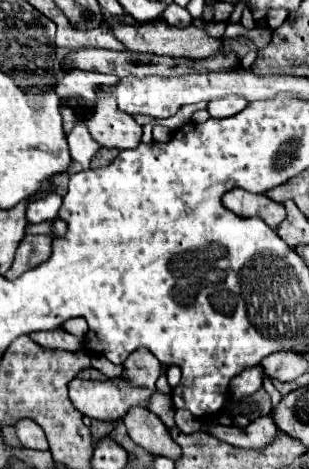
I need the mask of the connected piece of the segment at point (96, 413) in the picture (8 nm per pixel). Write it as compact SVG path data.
M139 348L129 355L129 361L125 363L125 375L123 381L113 379L113 381L85 381L85 379L73 379L69 383L69 399L71 403L87 417L91 419L103 419L103 421L115 421L127 413L129 407L133 405L147 405L149 395L155 389L155 381L159 377L161 363L153 359L153 355L148 349Z

